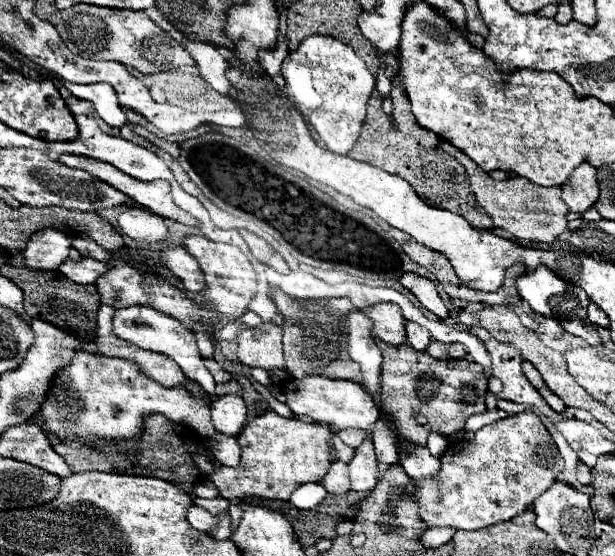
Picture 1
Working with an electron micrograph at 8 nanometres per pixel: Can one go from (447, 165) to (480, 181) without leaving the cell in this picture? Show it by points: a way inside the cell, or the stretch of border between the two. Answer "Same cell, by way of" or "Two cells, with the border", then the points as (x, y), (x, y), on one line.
Two cells, with the border (442, 140), (441, 148), (453, 156), (467, 171), (475, 199), (478, 205), (481, 205), (484, 211), (493, 219), (495, 230)

